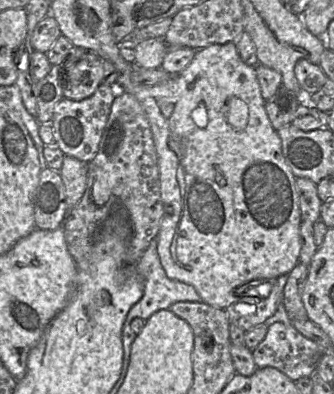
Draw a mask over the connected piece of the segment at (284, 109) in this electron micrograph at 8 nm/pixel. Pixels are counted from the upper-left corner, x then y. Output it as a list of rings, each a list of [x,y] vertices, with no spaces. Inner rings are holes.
[[[281,85],[274,96],[266,101],[266,112],[273,128],[277,131],[290,125],[300,105],[296,94]]]

